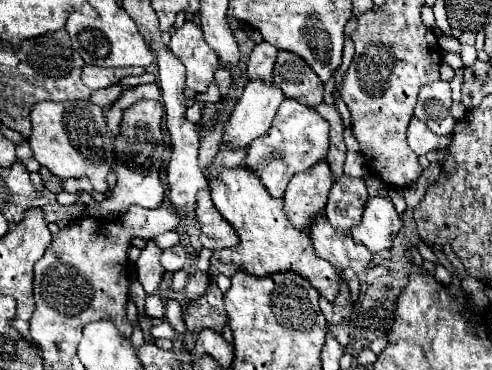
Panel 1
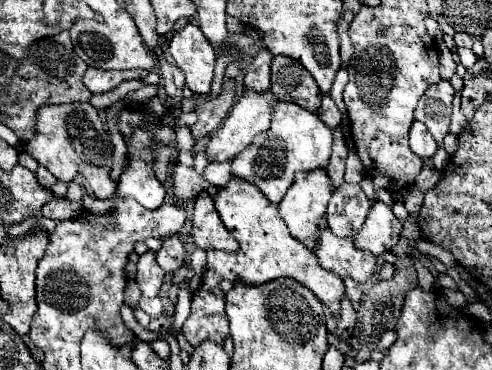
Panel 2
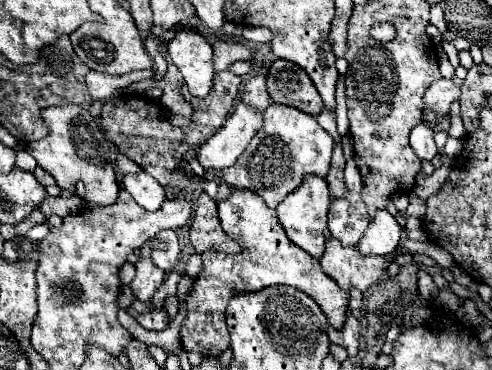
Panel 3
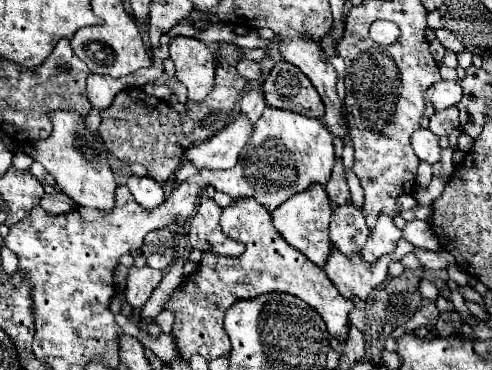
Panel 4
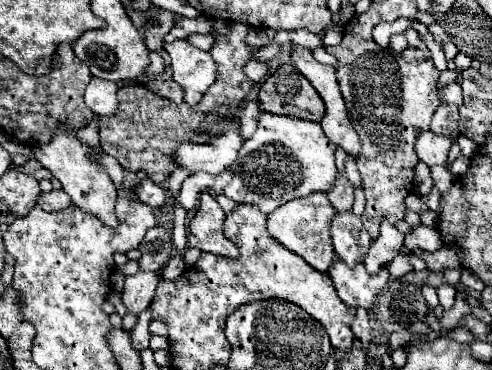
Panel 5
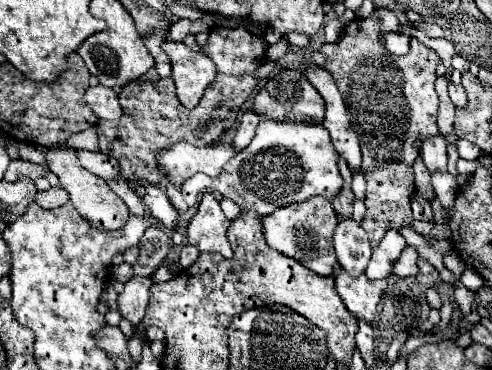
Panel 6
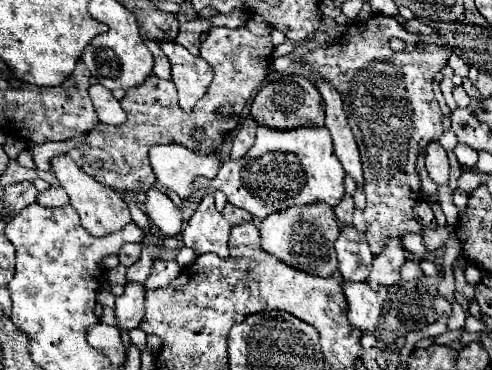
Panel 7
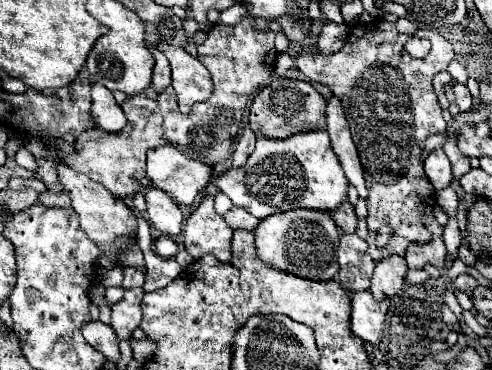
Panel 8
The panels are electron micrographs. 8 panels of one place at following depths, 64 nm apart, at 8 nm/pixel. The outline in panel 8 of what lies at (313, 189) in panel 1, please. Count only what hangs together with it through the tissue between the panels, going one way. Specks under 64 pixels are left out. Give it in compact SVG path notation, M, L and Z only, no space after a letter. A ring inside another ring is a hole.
M294 208L272 214L256 226L256 254L260 260L272 264L278 270L310 280L332 280L332 276L338 274L338 238L340 228L332 220L330 212Z

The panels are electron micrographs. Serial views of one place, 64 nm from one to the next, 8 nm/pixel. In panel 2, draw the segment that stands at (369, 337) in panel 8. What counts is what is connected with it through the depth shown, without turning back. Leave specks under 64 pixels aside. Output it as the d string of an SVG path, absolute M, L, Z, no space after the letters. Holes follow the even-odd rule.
M322 228L314 254L320 264L340 278L352 276L358 282L366 282L376 270L376 256L358 250L352 240L338 238L330 228Z

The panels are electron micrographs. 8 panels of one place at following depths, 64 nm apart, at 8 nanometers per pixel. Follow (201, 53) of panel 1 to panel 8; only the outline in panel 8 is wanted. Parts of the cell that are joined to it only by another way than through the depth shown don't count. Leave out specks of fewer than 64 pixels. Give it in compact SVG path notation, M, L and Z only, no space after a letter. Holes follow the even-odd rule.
M162 42L158 46L160 52L166 54L172 68L172 86L178 94L180 112L190 112L192 104L208 100L212 92L212 78L208 68L194 56L190 56L184 48L170 46Z

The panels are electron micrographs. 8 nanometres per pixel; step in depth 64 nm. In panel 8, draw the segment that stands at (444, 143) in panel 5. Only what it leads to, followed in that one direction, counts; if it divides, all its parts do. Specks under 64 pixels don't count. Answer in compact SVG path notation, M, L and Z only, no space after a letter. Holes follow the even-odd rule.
M442 148L432 150L428 154L428 158L424 160L424 170L426 170L426 178L432 182L432 186L436 190L446 188L452 180L452 170L450 170L450 160L444 154Z

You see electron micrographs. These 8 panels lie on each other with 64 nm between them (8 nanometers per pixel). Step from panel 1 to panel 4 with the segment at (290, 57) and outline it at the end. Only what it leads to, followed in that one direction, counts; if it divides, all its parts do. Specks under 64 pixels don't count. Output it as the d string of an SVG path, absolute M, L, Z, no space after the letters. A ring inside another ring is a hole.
M278 62L270 70L262 90L268 106L292 110L310 118L320 118L324 114L324 104L316 88L312 88L312 82L300 72L300 68L288 62Z

